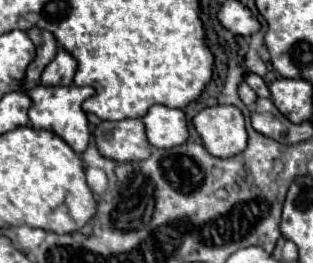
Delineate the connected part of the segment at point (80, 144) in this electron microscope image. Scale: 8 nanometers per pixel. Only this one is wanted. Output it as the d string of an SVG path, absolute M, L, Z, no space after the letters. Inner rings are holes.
M37 86L33 90L29 90L27 94L33 100L31 106L31 126L37 130L49 130L55 132L59 138L63 138L75 154L83 154L85 148L89 146L91 140L91 132L89 132L89 124L87 124L87 116L81 110L83 100L87 100L89 96L93 96L93 88L79 88L79 86L59 86L59 88L45 88L45 86Z

